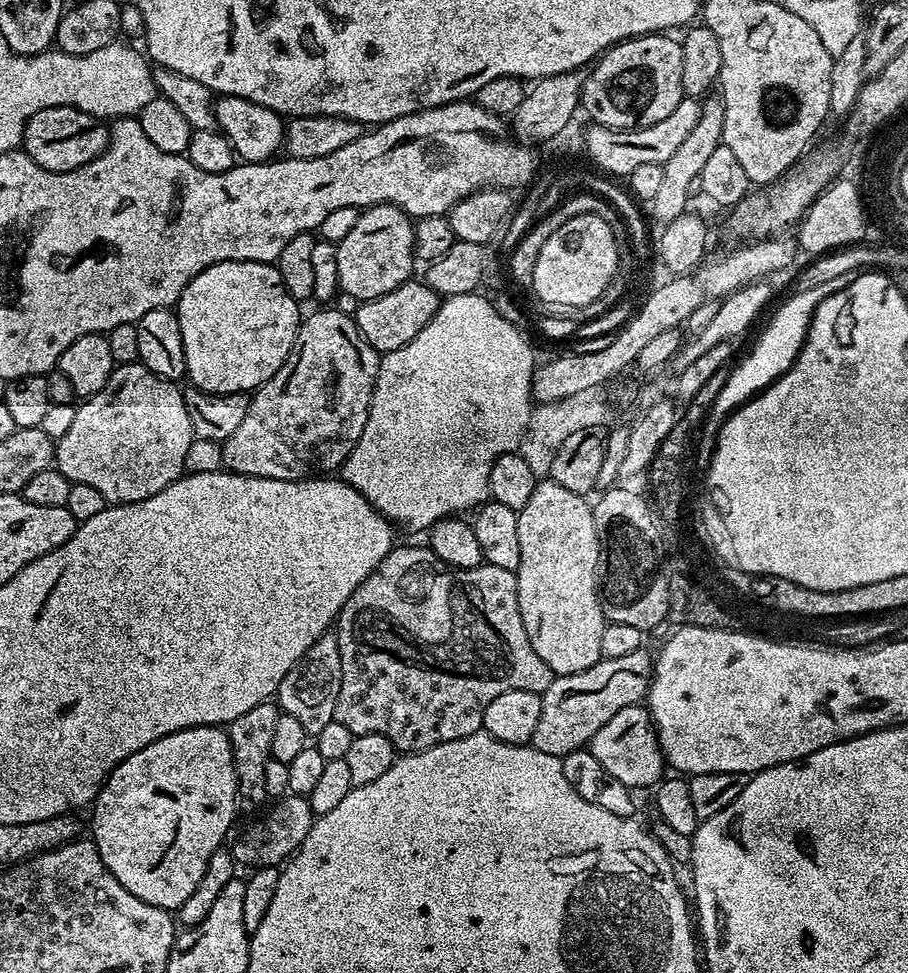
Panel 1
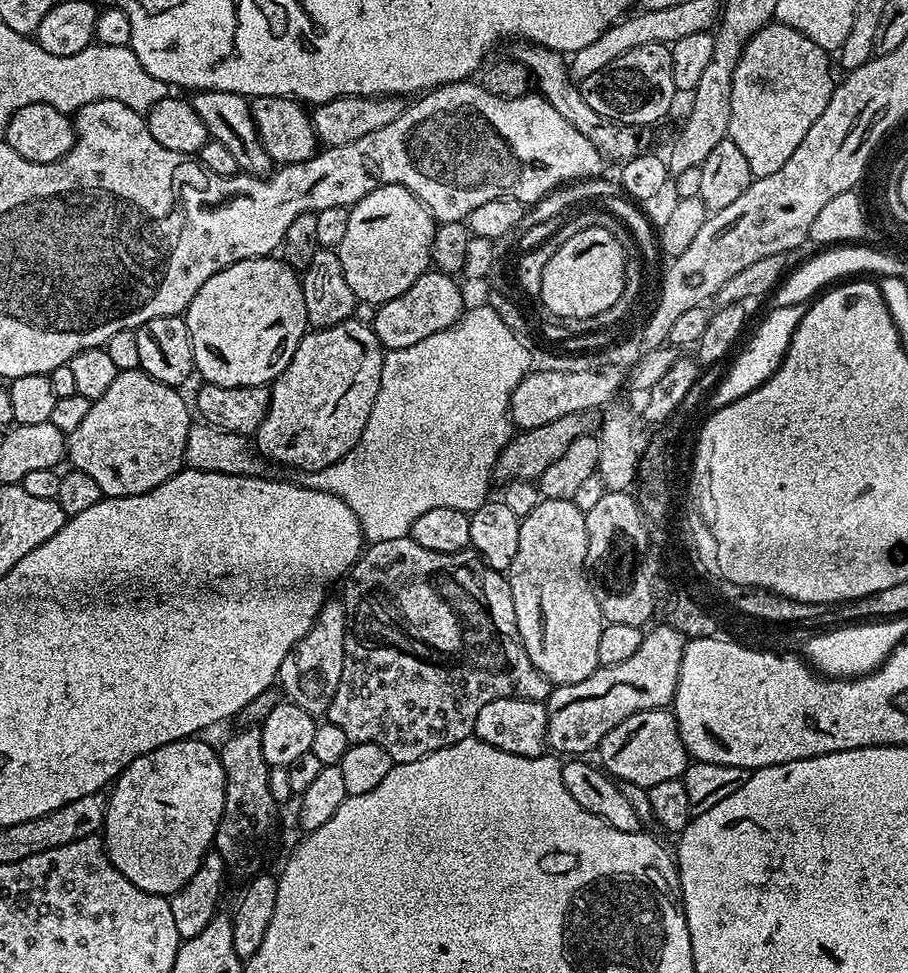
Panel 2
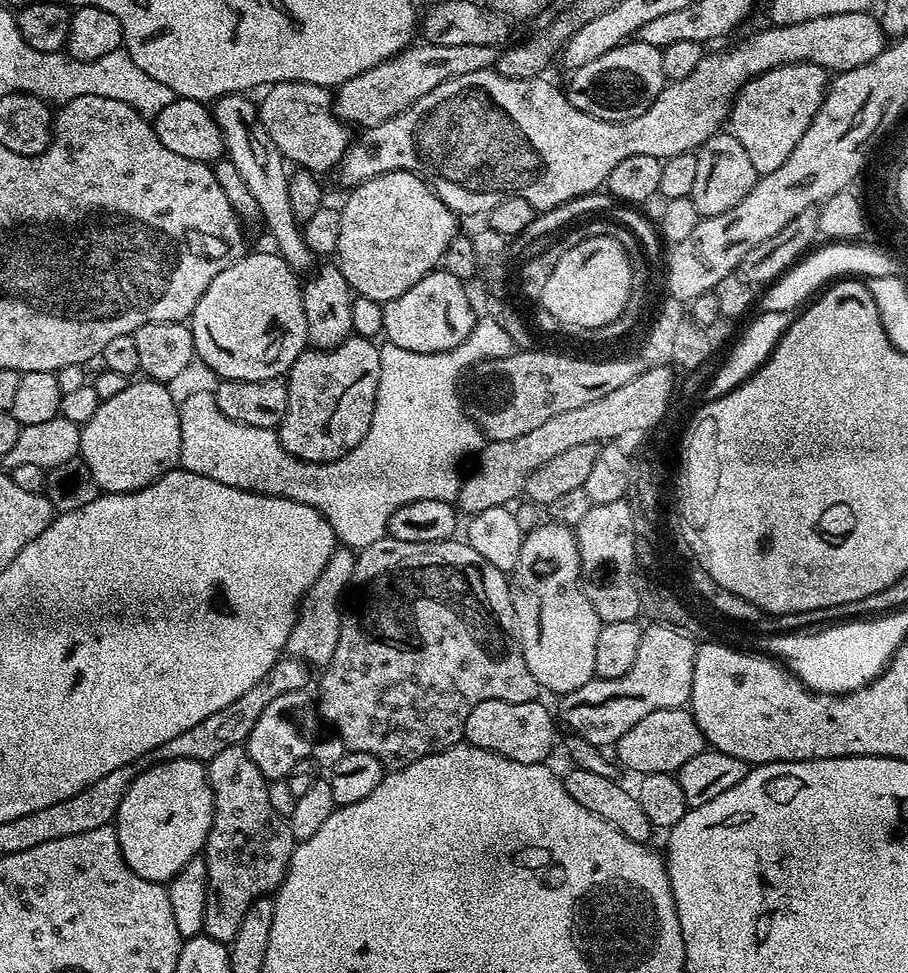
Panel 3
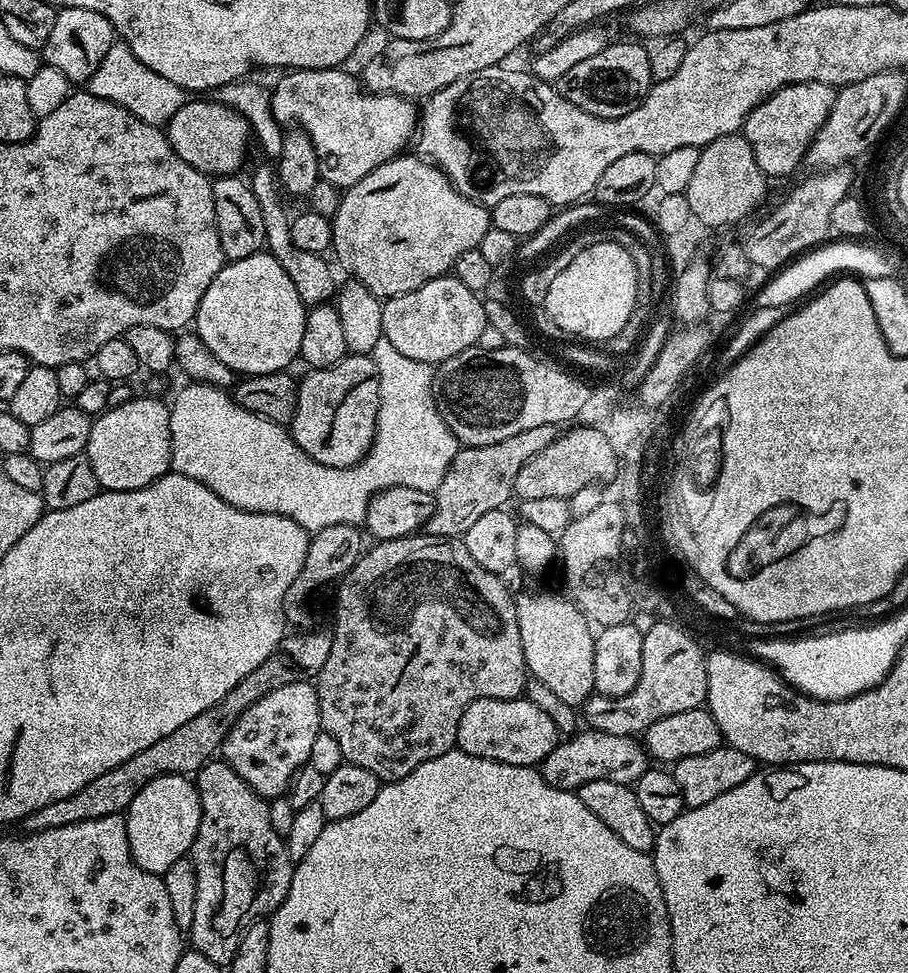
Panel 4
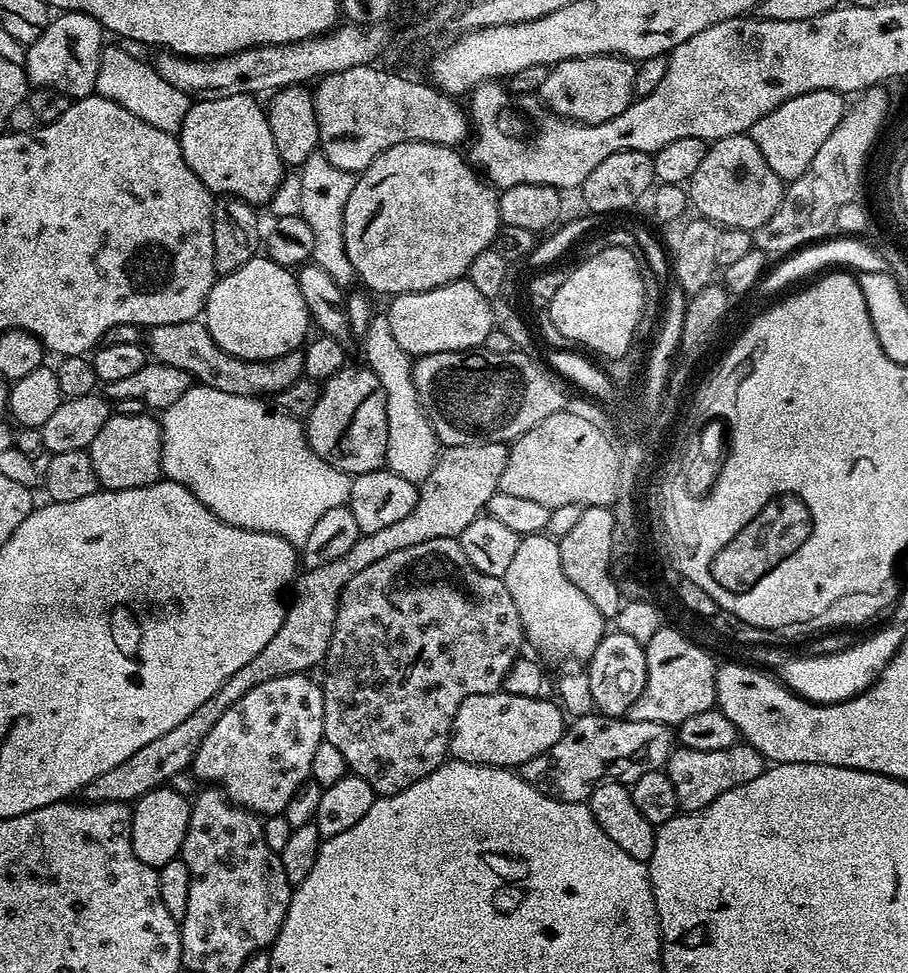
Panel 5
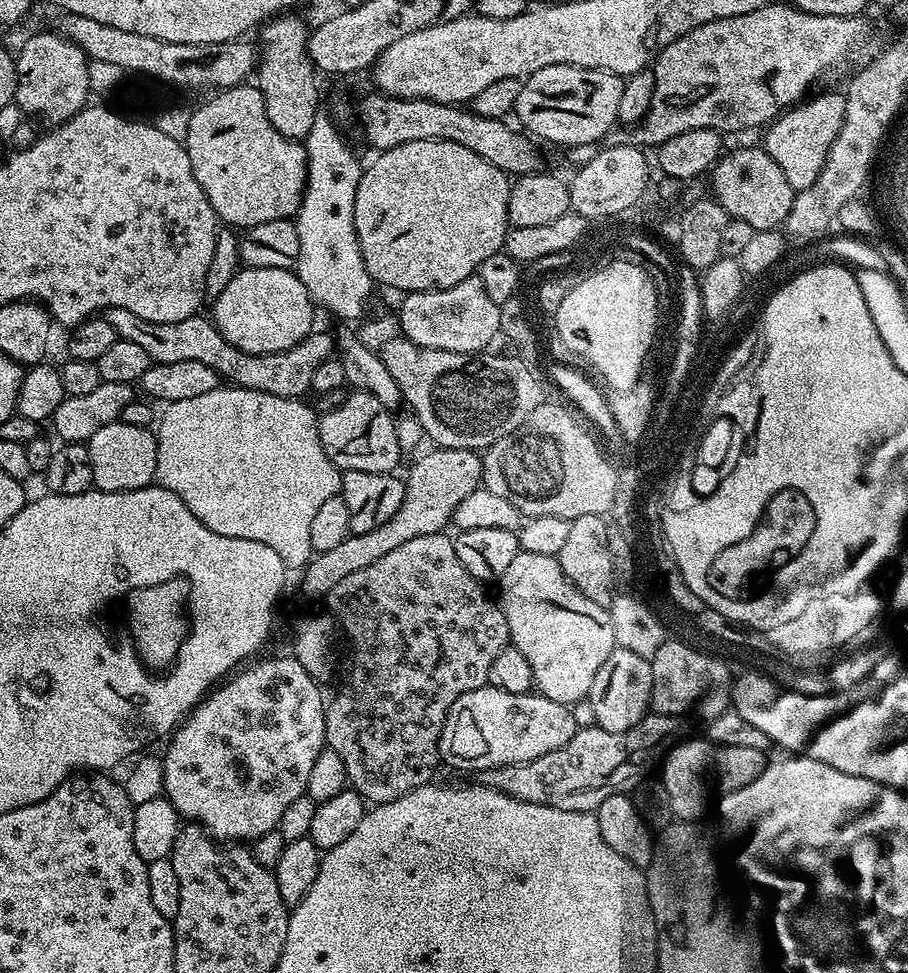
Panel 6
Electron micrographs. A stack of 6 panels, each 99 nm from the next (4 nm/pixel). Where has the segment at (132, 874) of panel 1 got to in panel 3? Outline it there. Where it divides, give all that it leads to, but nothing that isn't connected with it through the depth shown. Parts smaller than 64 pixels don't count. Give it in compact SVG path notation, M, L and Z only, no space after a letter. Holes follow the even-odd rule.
M178 758L177 760L161 760L153 763L153 768L148 768L139 773L136 781L126 790L122 802L116 811L114 827L118 846L126 866L134 870L142 878L155 884L167 885L169 880L186 866L186 862L197 859L204 851L204 843L208 840L210 826L216 809L216 799L208 781L207 767L199 760Z

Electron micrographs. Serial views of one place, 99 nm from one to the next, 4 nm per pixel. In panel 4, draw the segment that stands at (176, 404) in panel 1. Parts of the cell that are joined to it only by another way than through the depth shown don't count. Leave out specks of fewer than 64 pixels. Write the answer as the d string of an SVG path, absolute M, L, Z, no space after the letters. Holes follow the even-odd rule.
M152 394L133 395L122 406L111 406L95 417L86 455L101 489L129 492L160 480L172 467L169 405Z

